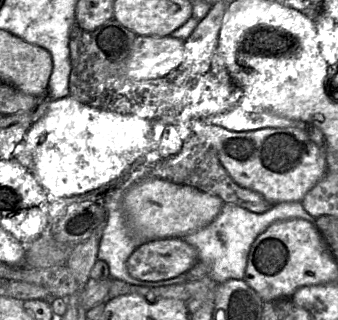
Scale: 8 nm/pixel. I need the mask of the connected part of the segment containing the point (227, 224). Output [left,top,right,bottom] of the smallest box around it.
[182,202,314,284]

